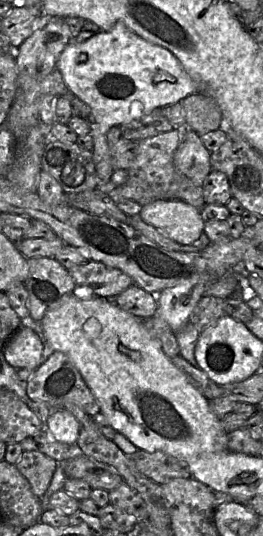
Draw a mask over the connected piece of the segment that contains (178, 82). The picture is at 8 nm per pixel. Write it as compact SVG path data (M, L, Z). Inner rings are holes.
M116 22L108 32L99 31L82 43L71 41L60 54L57 69L61 72L69 92L88 104L94 113L95 123L91 125L94 146L91 151L96 173L104 184L111 181L114 170L106 138L112 126L120 126L152 112L155 108L163 108L178 103L189 95L202 93L199 84L189 76L170 51L141 38L123 22Z

